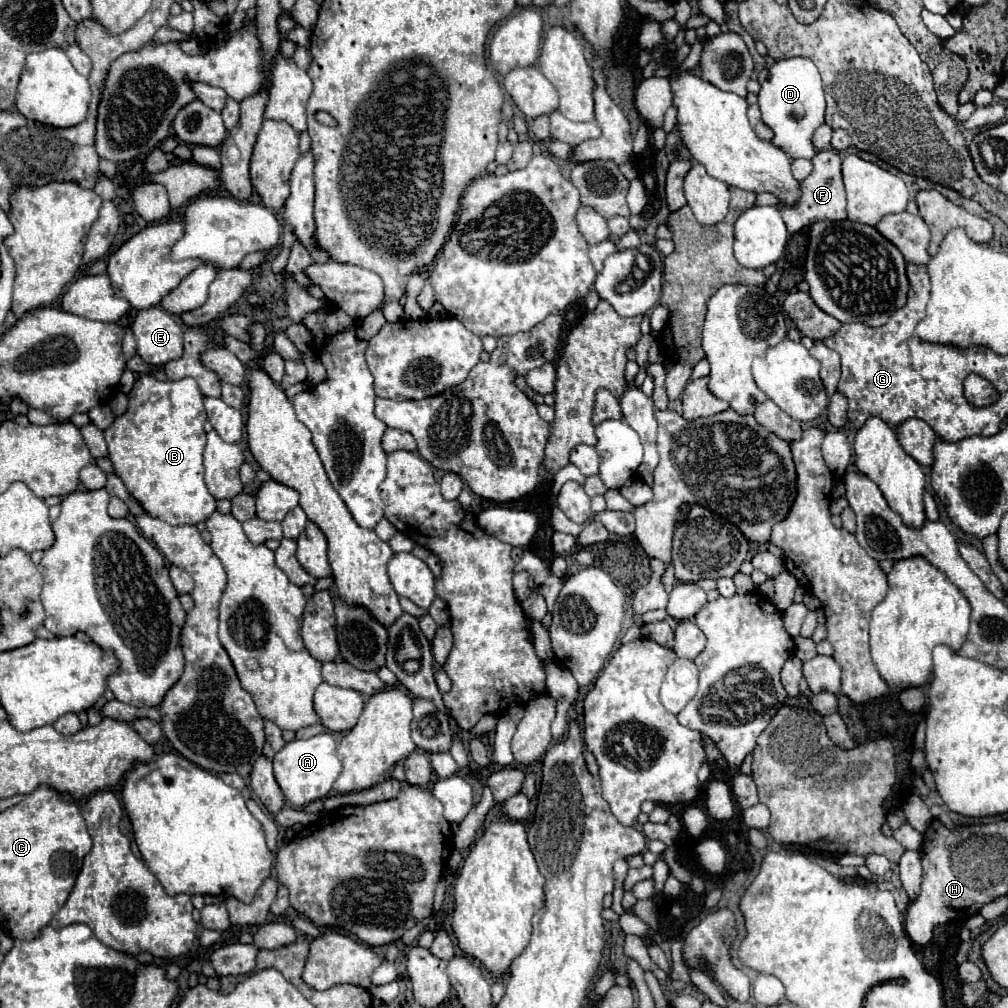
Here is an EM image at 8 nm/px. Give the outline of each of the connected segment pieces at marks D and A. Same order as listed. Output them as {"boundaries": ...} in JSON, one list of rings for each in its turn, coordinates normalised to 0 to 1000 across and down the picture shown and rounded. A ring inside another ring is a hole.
{"boundaries":[[[[780,58],[766,63],[762,77],[756,81],[752,91],[752,105],[756,111],[756,121],[768,131],[766,143],[776,148],[786,157],[806,159],[810,149],[806,136],[810,127],[817,123],[817,87],[813,79],[813,71],[804,58]]],[[[327,726],[310,730],[306,734],[290,734],[272,750],[272,772],[280,782],[284,794],[294,802],[327,790],[329,778],[335,772],[337,764],[339,758],[335,754],[333,736]]]]}

